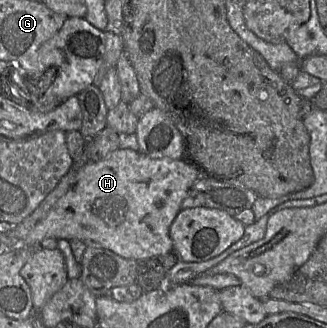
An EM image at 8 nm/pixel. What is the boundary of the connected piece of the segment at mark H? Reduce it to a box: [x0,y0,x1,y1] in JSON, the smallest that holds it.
[23,149,201,261]

